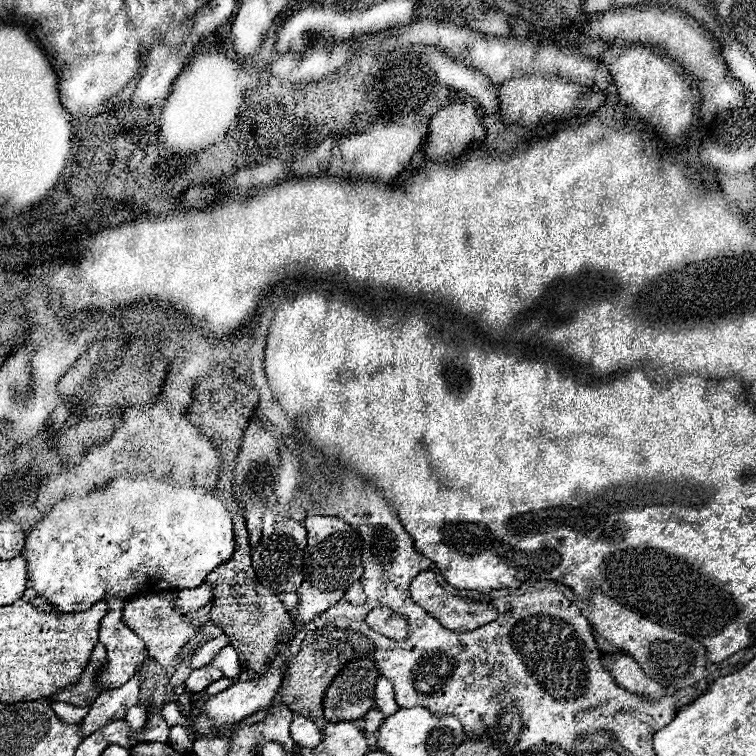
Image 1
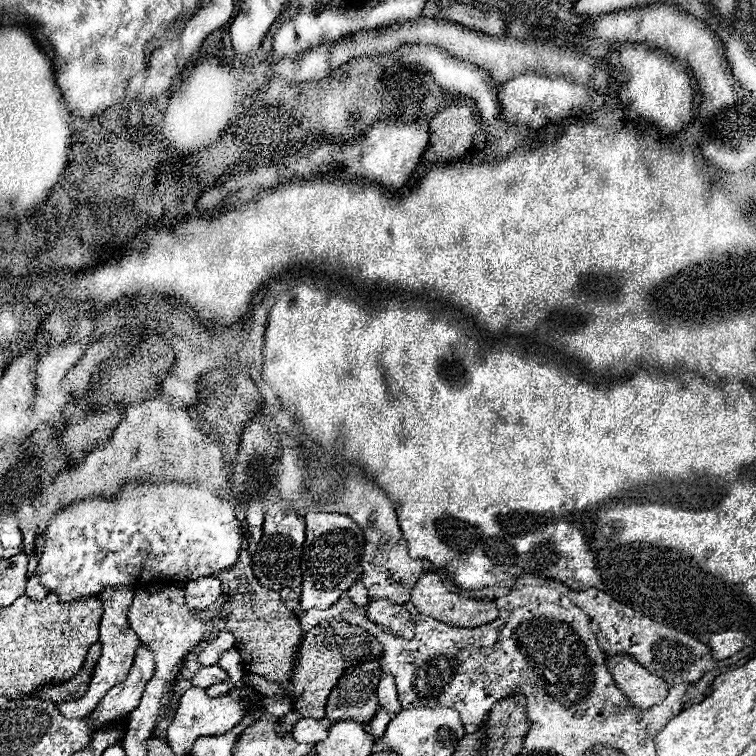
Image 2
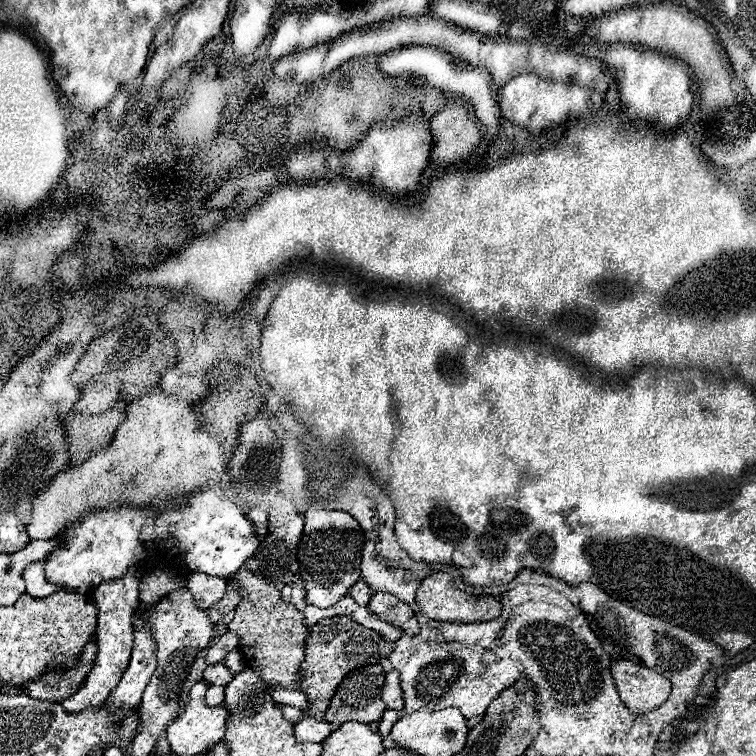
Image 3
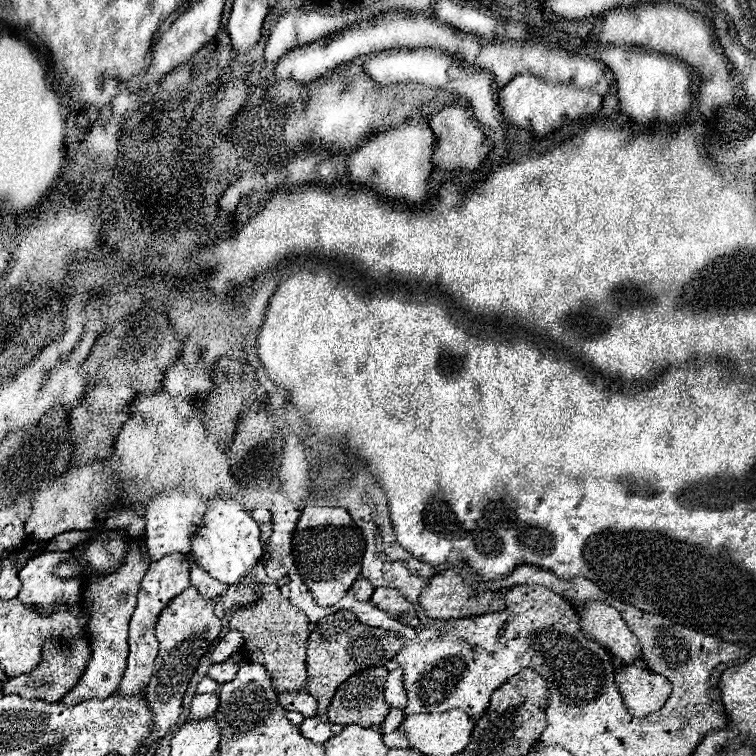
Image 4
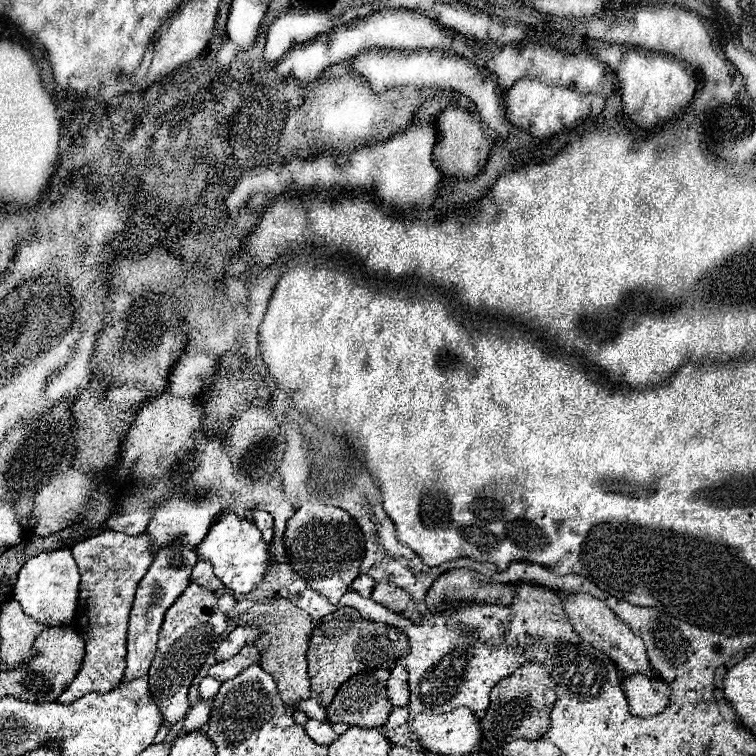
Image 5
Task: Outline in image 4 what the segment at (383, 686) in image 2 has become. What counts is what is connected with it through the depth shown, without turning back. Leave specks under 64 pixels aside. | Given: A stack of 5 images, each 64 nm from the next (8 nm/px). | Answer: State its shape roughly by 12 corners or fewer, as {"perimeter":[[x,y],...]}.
{"perimeter":[[404,670],[390,672],[384,698],[392,708],[406,708]]}

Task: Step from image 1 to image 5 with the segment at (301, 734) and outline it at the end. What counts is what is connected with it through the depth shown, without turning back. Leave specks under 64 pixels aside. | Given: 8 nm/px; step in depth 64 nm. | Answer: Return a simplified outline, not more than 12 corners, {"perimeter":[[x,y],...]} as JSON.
{"perimeter":[[310,718],[304,728],[316,744],[330,746],[340,736],[330,724]]}

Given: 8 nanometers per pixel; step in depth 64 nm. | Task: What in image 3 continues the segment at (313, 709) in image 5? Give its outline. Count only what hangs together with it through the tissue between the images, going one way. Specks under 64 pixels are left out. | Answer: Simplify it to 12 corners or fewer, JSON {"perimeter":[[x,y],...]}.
{"perimeter":[[270,688],[278,704],[294,706],[306,714],[310,702],[300,690]]}

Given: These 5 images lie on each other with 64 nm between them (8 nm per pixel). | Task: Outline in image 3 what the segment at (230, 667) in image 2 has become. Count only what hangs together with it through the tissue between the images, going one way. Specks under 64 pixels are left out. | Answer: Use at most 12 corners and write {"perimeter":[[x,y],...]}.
{"perimeter":[[238,650],[230,652],[224,664],[232,672],[242,672],[246,662]]}

